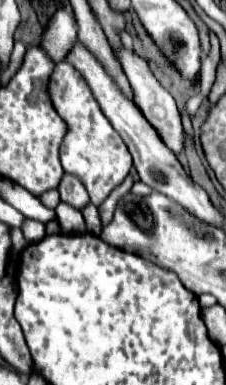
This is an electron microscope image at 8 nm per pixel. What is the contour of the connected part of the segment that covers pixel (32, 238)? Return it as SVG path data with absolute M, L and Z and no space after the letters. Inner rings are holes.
M29 218L23 222L21 230L23 230L23 236L27 242L39 242L45 236L45 224L41 224L37 220L29 220Z

